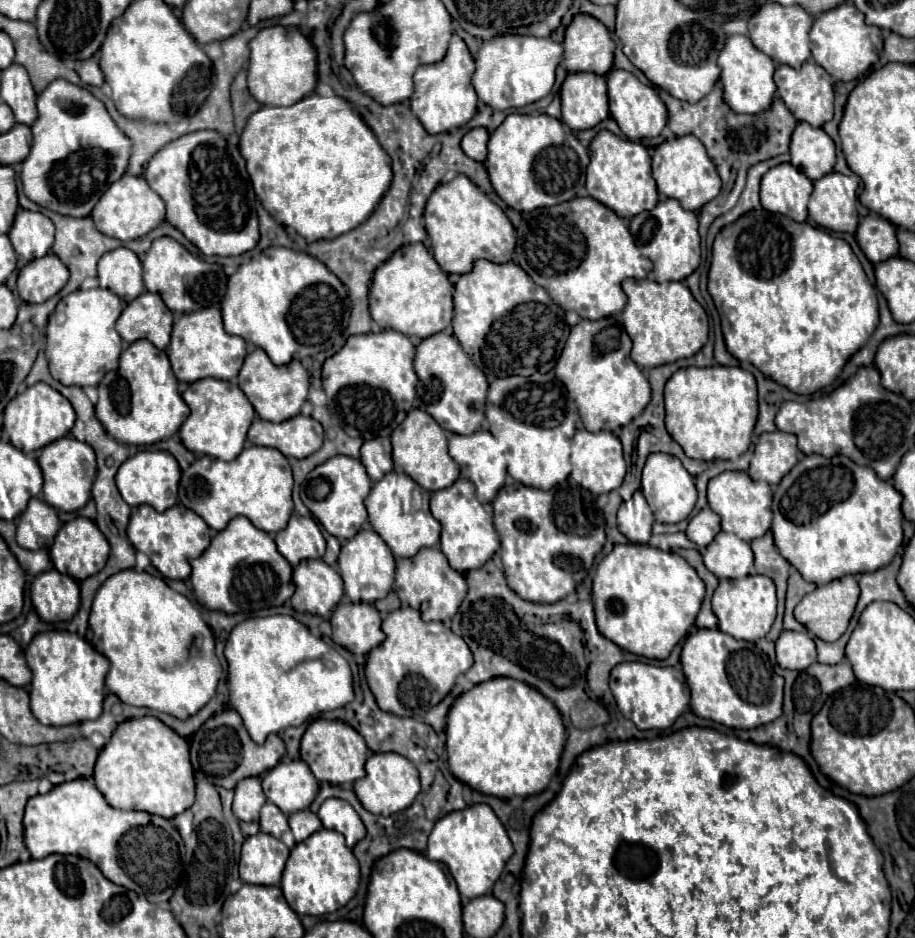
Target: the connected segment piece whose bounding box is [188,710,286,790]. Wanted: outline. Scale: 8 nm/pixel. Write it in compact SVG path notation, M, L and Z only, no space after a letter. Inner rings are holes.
M224 710L212 716L210 720L206 720L204 726L188 740L188 744L190 744L194 768L202 772L212 784L230 790L244 778L260 776L268 772L268 768L274 768L280 762L280 758L286 754L284 742L280 740L278 734L268 736L268 740L262 746L252 742L236 710Z

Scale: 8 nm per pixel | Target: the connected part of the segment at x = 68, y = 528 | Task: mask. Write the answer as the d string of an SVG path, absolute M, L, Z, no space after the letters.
M74 518L70 522L66 522L60 532L56 534L54 544L50 546L50 558L52 558L52 566L58 572L64 572L68 576L72 576L74 580L82 582L88 576L94 576L96 572L100 572L100 568L104 568L106 560L108 560L108 552L110 546L104 538L104 534L96 528L96 524L88 518Z

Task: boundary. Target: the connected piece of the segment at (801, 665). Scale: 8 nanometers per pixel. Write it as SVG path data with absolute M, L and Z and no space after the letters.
M784 630L776 640L776 658L780 668L804 670L816 662L816 646L810 634Z

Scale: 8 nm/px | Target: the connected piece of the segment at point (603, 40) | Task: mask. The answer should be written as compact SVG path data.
M576 14L564 38L566 70L604 76L612 70L614 48L616 44L600 20L588 14Z

